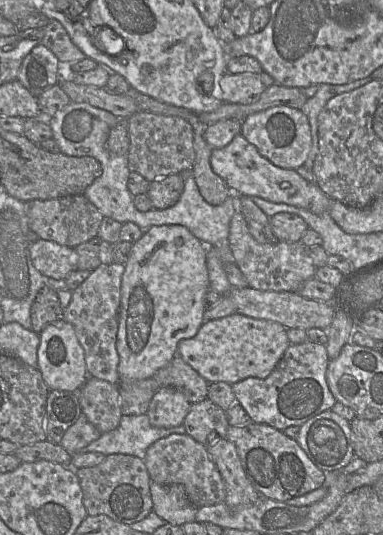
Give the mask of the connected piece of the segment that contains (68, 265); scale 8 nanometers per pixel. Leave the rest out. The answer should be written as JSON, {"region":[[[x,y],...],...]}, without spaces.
{"region":[[[38,239],[30,248],[31,261],[42,275],[64,280],[74,270],[75,250],[53,241]]]}

